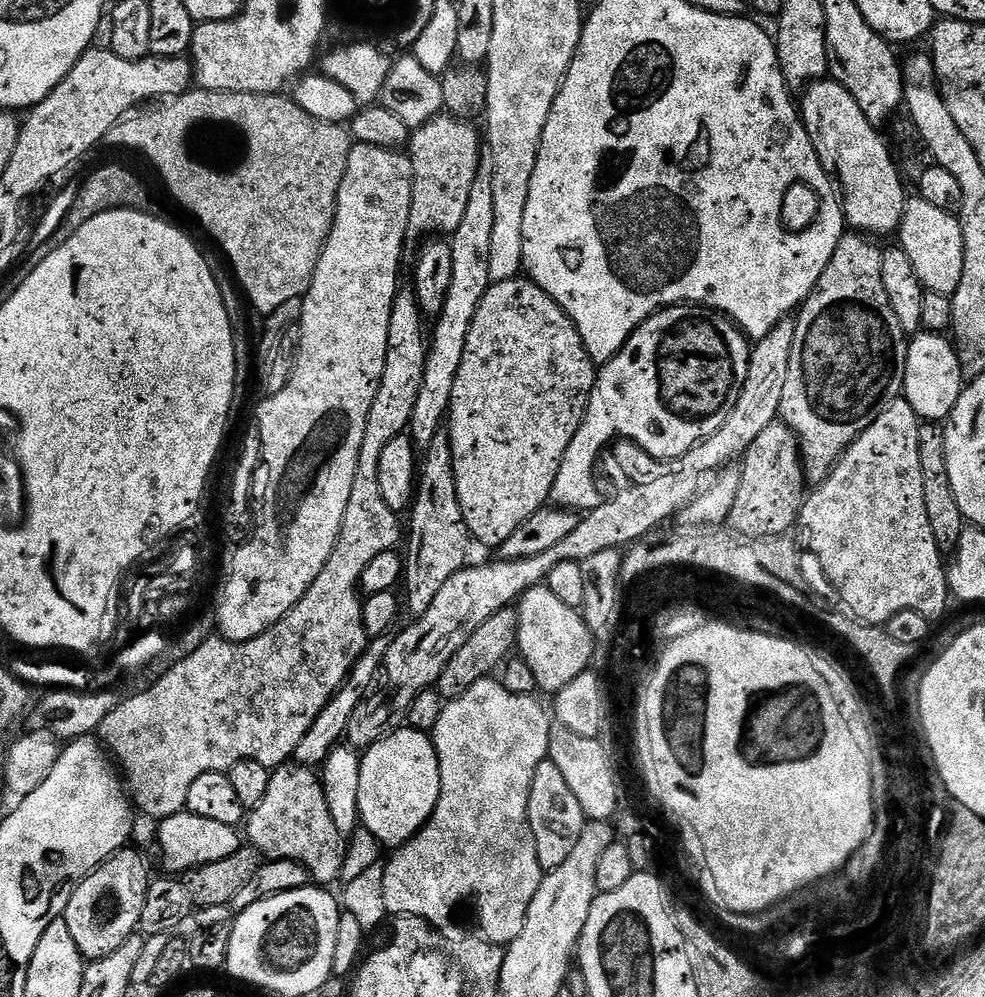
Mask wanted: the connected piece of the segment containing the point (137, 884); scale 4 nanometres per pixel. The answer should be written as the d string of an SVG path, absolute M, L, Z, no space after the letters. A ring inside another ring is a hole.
M121 850L104 861L81 880L72 892L63 919L70 926L70 934L78 950L89 961L101 960L106 954L114 954L126 938L137 931L142 902L146 902L150 875L144 860L136 852Z

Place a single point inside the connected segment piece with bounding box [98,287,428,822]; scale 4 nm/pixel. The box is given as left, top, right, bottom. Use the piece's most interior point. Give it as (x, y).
(227, 702)

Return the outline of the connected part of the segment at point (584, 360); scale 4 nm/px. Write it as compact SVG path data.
M517 278L515 280L497 280L488 285L486 294L482 298L482 302L474 314L474 322L470 322L470 334L466 334L466 350L462 350L462 366L458 366L458 378L454 378L454 394L452 395L452 401L448 407L448 415L446 417L448 441L452 447L452 453L454 454L454 482L458 486L458 502L462 506L462 518L468 527L469 537L471 537L475 543L477 540L478 543L485 544L486 547L492 548L492 550L499 549L500 544L506 542L506 538L510 538L510 534L514 534L514 530L518 530L518 526L522 526L522 522L526 522L526 518L530 518L530 514L534 514L539 508L545 507L545 505L549 503L552 487L554 486L554 478L558 478L558 470L562 466L562 458L566 454L566 446L570 446L570 442L574 438L578 426L584 421L584 412L588 409L588 399L592 393L592 387L596 384L597 371L598 366L590 358L590 354L586 350L586 346L578 334L575 322L560 309L558 302L554 302L554 298L550 298L546 295L537 284L533 284L532 281L527 278Z

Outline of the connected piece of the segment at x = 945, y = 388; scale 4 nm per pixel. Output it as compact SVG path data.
M924 330L908 340L902 396L910 402L921 421L947 421L965 387L966 381L958 362L956 345L947 335Z

